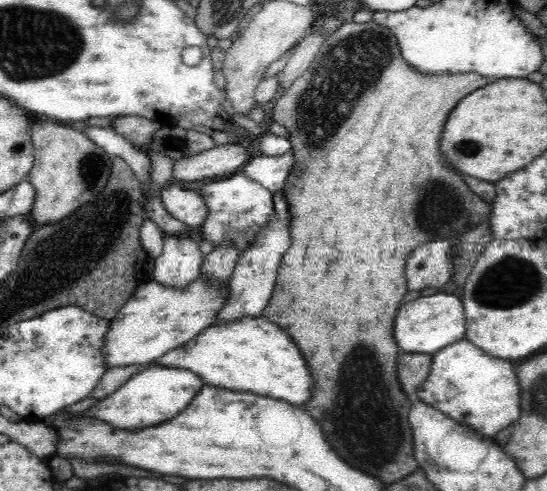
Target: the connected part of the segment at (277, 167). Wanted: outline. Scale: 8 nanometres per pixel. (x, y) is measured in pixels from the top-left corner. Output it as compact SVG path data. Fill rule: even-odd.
M288 151L276 157L252 155L242 171L248 179L262 183L262 187L274 195L284 191L284 181L292 173L292 167L294 167L294 153Z

